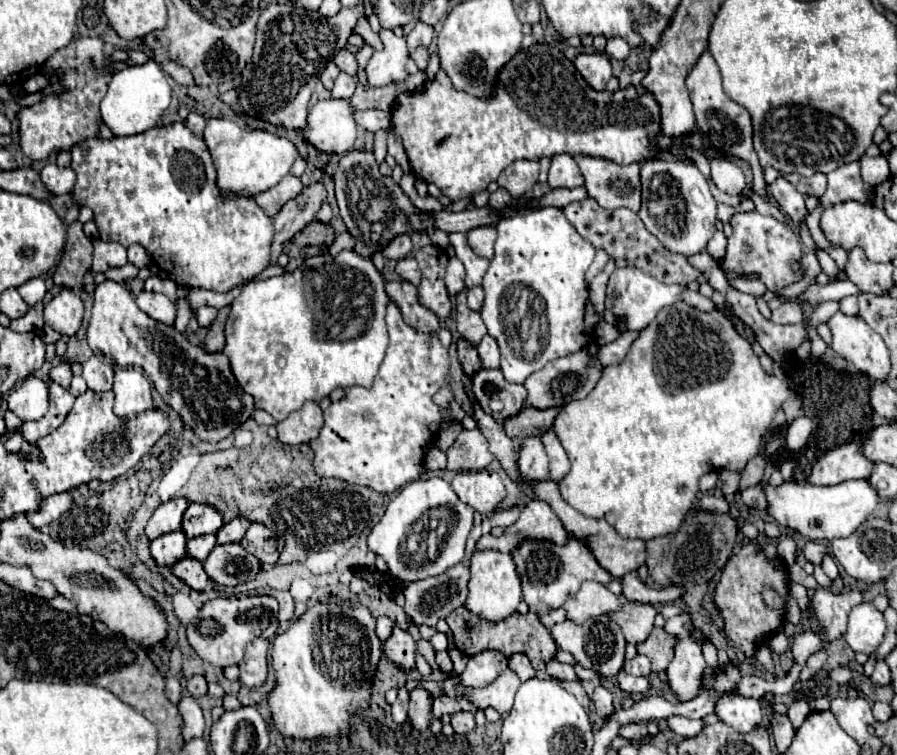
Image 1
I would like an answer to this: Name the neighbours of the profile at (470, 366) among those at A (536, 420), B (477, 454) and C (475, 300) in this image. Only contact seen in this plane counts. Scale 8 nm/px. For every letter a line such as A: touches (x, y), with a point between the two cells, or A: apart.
A: apart
B: apart
C: apart

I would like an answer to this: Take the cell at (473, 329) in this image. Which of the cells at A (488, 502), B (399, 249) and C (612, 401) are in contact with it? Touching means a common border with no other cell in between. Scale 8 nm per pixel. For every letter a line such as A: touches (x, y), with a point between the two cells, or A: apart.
A: apart
B: apart
C: apart

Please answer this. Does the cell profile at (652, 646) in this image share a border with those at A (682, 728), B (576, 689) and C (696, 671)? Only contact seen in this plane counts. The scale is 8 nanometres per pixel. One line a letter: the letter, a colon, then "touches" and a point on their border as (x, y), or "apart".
A: apart
B: apart
C: touches (675, 645)

